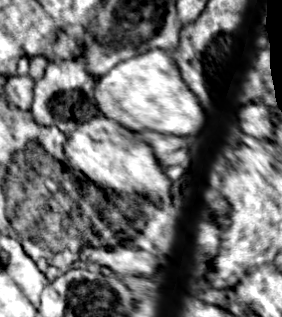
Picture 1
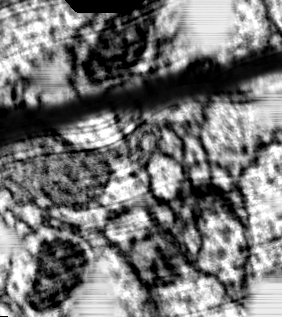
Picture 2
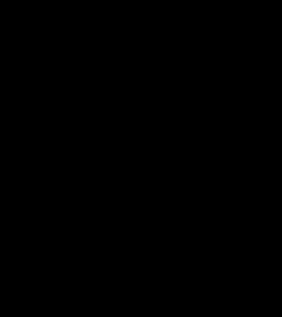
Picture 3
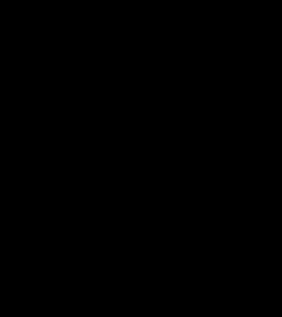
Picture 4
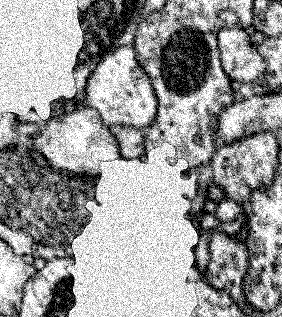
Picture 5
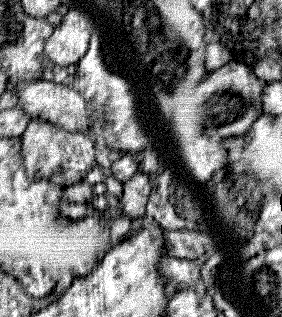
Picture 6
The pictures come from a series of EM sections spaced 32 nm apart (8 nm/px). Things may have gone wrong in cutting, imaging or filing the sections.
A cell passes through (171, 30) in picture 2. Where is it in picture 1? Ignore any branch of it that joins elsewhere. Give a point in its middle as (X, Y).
(193, 1)

